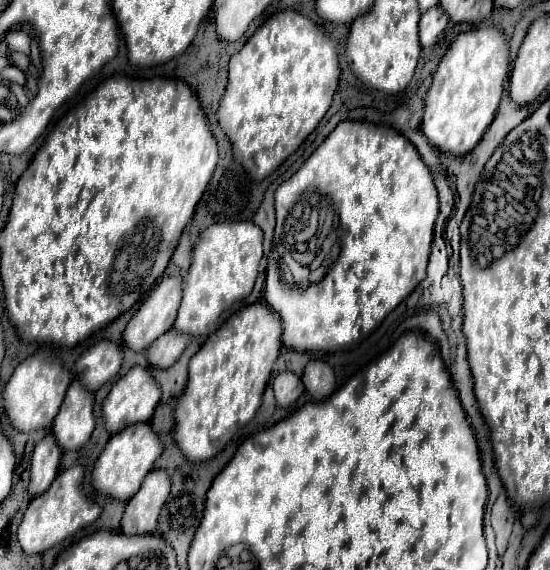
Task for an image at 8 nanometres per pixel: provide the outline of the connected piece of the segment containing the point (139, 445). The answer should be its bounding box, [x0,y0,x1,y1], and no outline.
[91,424,163,500]

